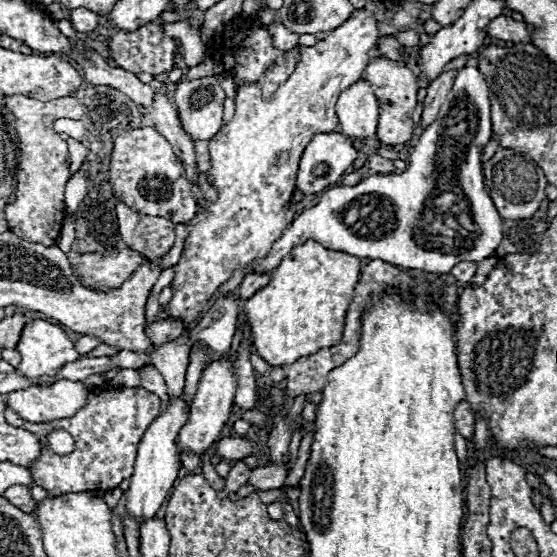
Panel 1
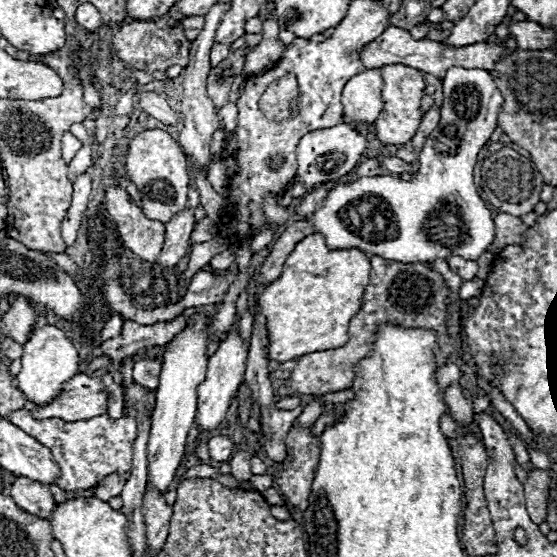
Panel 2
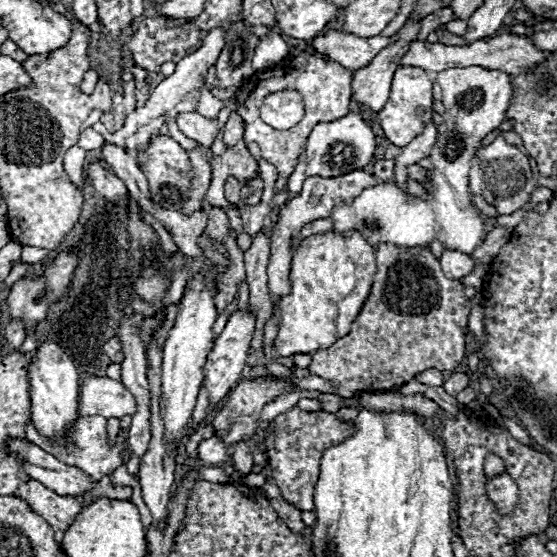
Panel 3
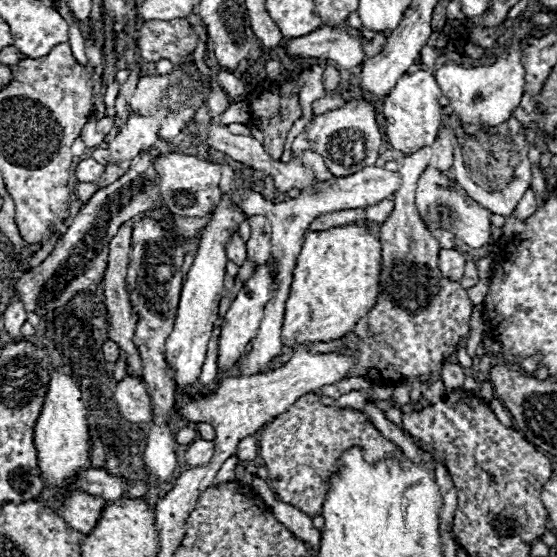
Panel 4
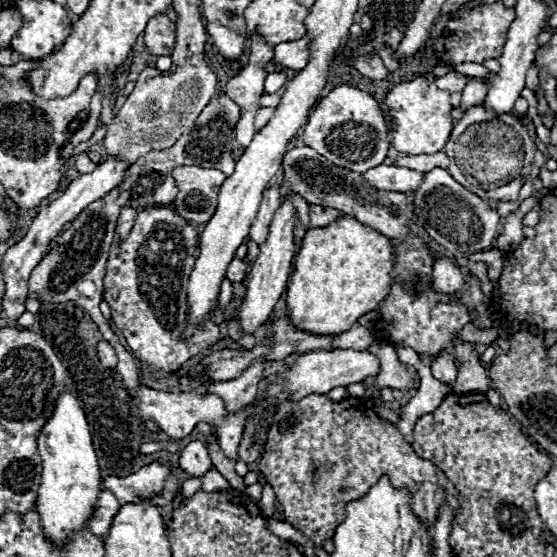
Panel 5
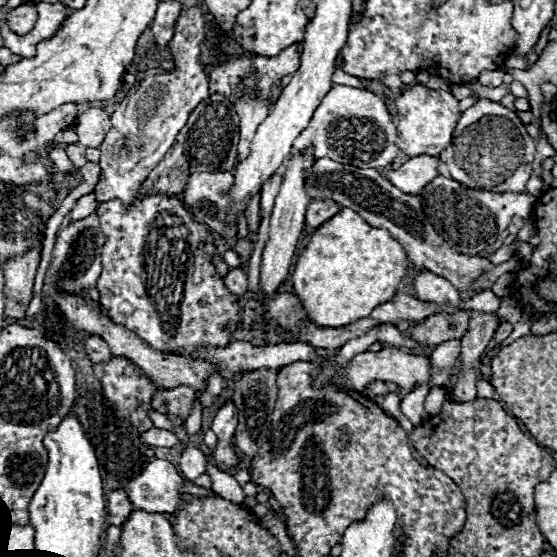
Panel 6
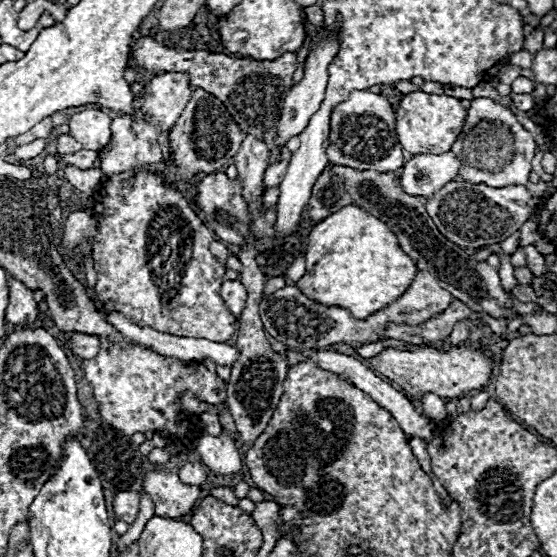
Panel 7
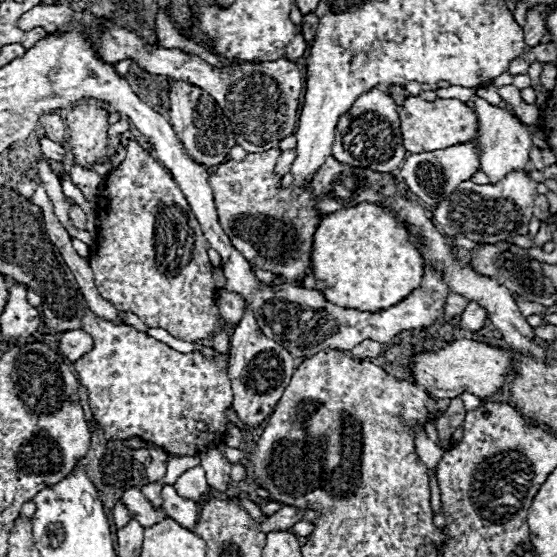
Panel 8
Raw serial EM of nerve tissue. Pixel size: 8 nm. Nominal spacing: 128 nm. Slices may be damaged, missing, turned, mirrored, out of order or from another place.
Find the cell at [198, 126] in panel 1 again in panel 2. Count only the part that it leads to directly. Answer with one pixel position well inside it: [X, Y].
[220, 79]

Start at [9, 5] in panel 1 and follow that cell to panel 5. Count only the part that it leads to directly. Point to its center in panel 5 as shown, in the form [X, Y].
[46, 24]

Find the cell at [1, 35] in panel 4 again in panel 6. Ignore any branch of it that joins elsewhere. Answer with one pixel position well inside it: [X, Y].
[22, 20]

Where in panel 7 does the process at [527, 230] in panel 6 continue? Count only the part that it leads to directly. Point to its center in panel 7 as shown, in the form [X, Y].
[476, 283]

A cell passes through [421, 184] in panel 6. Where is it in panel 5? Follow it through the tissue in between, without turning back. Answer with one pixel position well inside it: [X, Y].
[389, 178]

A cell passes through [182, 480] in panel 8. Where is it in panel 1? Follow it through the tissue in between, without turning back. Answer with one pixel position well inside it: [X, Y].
[230, 448]

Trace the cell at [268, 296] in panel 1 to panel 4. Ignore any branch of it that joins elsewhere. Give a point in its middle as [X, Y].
[336, 283]

